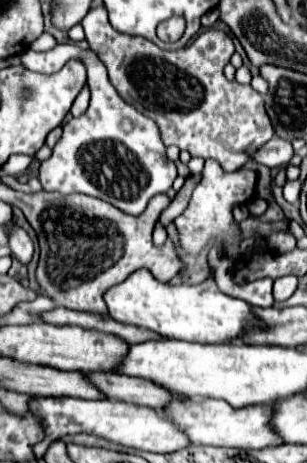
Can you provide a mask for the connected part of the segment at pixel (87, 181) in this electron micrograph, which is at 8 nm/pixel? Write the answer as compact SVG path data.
M56 45L46 53L36 53L32 49L22 53L22 65L40 73L54 73L68 59L84 59L86 63L88 87L92 93L90 107L82 117L64 125L64 135L56 143L52 157L42 161L38 179L46 191L60 191L62 195L84 193L128 215L140 215L154 195L166 193L172 187L176 165L166 157L166 147L156 123L118 95L108 79L104 63L94 51L84 51L76 45Z

